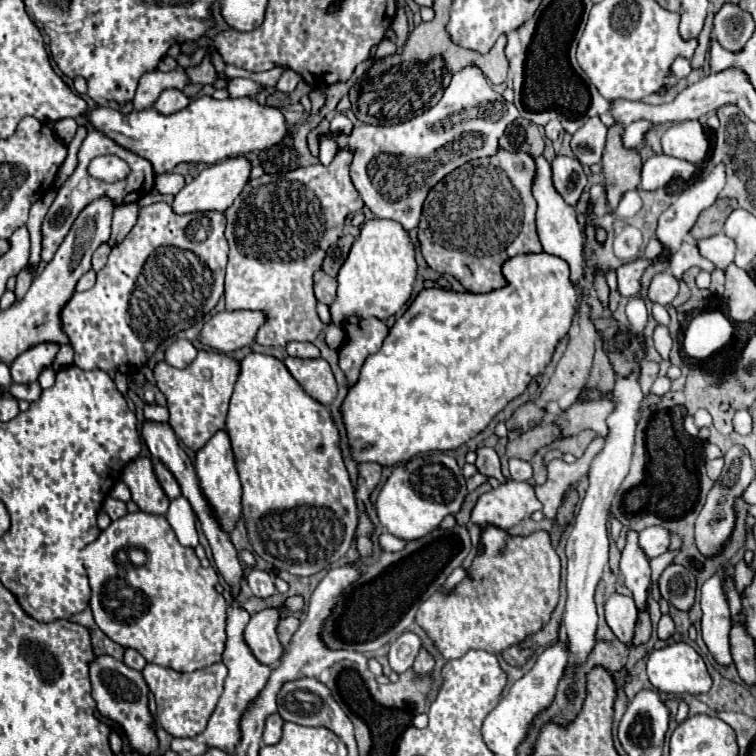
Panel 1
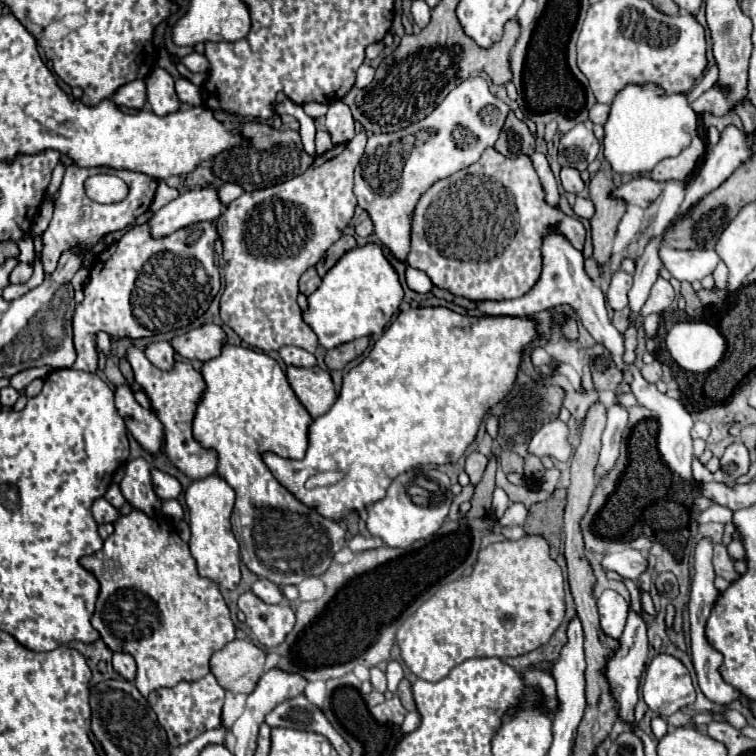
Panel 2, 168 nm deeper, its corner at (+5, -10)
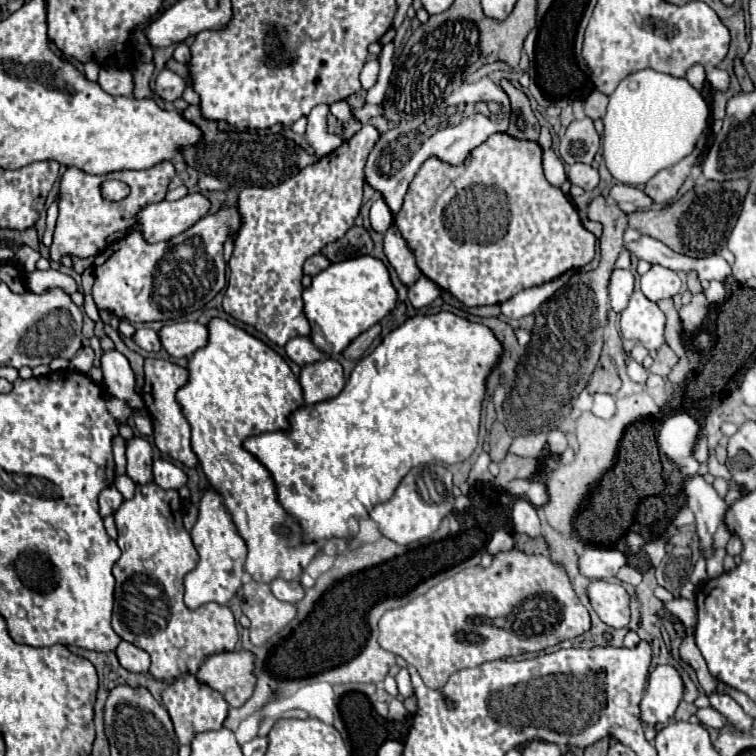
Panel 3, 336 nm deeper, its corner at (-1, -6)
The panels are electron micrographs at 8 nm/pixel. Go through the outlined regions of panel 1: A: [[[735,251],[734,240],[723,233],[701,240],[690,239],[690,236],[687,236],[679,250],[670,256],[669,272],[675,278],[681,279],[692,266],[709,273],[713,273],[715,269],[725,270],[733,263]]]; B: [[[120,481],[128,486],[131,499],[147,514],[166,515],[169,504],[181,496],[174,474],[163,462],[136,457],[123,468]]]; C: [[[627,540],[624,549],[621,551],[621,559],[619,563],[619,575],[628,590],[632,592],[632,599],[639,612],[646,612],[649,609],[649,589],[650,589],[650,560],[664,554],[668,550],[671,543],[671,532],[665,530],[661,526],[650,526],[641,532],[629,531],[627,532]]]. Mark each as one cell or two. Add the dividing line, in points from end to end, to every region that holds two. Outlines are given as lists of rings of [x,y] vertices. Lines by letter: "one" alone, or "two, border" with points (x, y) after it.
A: two, border (684, 240), (692, 242), (697, 247), (697, 251), (715, 268)
B: two, border (154, 461), (152, 463), (153, 472), (161, 489), (170, 501)
C: two, border (639, 533), (637, 535), (637, 545), (649, 560)

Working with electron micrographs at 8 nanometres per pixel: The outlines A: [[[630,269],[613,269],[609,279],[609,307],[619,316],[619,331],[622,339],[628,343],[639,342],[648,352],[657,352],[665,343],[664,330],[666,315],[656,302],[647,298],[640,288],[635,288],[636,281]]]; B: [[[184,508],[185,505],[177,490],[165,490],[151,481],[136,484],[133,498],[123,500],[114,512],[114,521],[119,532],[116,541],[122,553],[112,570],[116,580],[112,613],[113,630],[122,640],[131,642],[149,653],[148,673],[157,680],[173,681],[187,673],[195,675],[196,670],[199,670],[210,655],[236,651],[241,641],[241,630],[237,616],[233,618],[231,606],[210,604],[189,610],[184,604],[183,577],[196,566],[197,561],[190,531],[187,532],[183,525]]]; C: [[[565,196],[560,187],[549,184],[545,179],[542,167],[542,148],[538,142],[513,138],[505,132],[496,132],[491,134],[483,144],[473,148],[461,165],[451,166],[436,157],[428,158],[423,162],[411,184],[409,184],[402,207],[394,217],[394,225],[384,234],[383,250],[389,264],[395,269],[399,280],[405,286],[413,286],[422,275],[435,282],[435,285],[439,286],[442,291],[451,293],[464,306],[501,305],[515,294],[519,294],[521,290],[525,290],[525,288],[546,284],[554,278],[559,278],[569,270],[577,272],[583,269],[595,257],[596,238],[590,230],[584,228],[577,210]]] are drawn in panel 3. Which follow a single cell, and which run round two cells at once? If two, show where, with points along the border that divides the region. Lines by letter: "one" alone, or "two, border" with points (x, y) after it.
A: two, border (635, 288), (627, 305), (619, 315)
B: one
C: two, border (395, 224), (400, 236), (414, 256), (416, 265), (422, 274)

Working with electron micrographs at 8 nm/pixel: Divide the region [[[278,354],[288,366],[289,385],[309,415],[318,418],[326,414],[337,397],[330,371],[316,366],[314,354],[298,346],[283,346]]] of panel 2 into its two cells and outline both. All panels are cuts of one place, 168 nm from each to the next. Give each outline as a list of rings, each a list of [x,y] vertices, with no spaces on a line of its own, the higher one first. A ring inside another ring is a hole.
[[[283,346],[278,351],[281,360],[287,366],[298,366],[298,367],[310,367],[316,366],[315,356],[303,348],[298,348],[298,346]]]
[[[319,366],[287,367],[289,385],[313,418],[326,414],[336,402],[336,390],[329,372]]]

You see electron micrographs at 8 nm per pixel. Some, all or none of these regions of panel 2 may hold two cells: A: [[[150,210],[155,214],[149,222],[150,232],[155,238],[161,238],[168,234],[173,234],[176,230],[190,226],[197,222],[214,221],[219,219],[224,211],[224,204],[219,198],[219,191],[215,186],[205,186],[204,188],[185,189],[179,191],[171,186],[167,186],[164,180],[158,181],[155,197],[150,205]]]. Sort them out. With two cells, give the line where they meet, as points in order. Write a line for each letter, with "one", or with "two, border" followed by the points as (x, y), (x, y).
A: two, border (181, 191), (178, 196), (154, 212)

